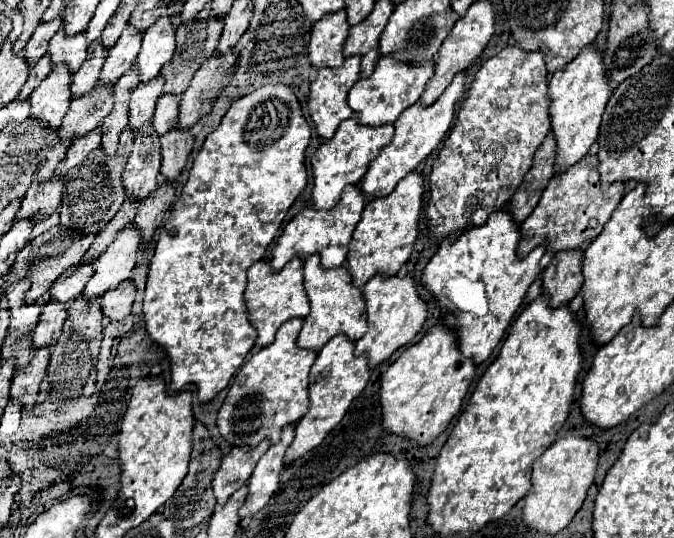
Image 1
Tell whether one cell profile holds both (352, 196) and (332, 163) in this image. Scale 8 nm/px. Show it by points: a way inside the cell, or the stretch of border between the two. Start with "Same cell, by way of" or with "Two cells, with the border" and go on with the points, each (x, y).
Two cells, with the border (314, 207), (317, 210), (330, 210), (337, 205), (343, 190), (348, 185), (359, 185)

